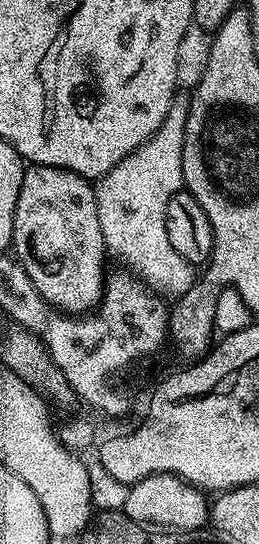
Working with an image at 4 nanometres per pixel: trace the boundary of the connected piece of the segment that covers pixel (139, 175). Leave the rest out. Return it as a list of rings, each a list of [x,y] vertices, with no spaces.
[[[186,96],[175,97],[174,103],[170,105],[168,116],[164,124],[155,130],[154,135],[142,146],[138,146],[116,168],[112,168],[97,183],[96,197],[98,199],[98,219],[100,228],[104,232],[104,240],[109,253],[114,254],[123,262],[123,267],[129,268],[133,273],[148,286],[166,292],[170,289],[174,296],[185,294],[188,287],[193,286],[196,281],[195,267],[190,265],[176,248],[172,248],[172,240],[168,240],[166,231],[166,209],[168,200],[172,195],[183,189],[182,180],[182,145],[184,144],[184,128],[190,111],[190,100]]]

